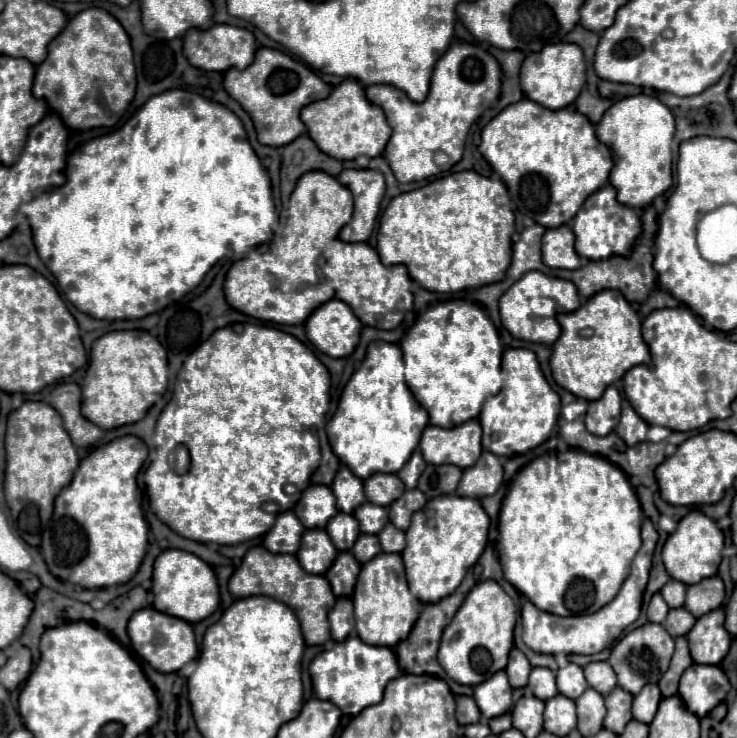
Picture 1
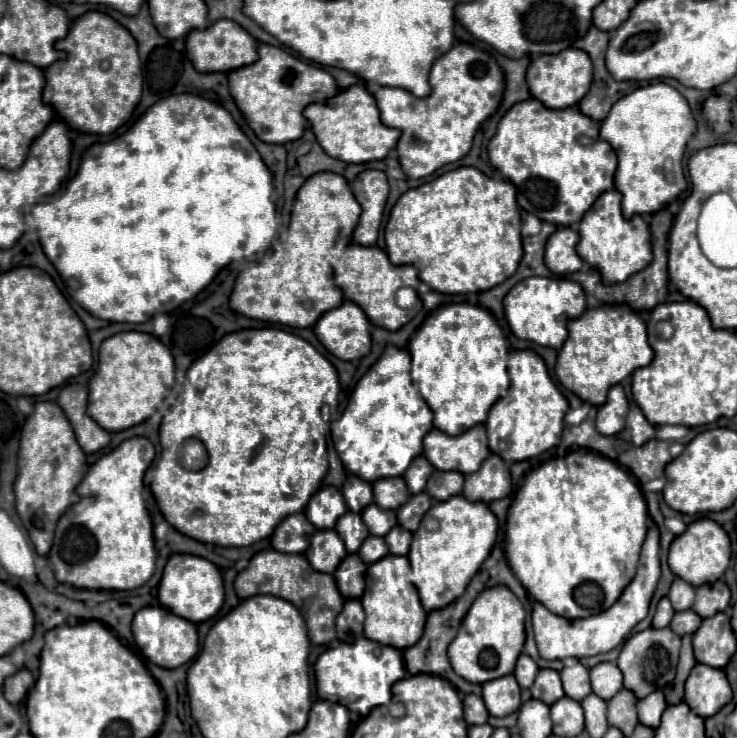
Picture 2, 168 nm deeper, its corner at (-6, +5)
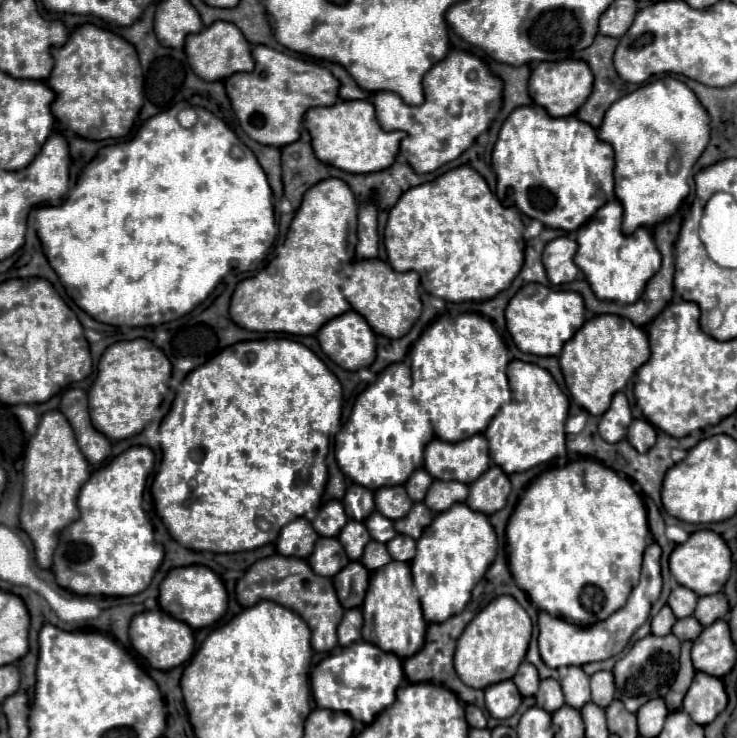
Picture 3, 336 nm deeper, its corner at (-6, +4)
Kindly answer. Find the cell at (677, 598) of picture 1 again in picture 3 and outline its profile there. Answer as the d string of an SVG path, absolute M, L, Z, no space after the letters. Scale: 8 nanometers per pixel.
M679 585L669 595L669 607L673 609L673 615L677 619L683 619L683 617L693 615L695 605L697 605L697 595L693 591L689 591L687 587L681 587Z

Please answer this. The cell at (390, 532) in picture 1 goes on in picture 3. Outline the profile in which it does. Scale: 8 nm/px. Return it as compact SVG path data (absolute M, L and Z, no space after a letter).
M397 535L395 539L391 539L387 543L389 547L389 555L395 559L395 561L403 561L403 563L409 563L415 555L415 541L407 535Z

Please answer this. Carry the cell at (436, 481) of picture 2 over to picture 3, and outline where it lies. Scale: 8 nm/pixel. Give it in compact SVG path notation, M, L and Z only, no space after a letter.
M433 481L433 487L429 489L425 497L425 505L433 513L441 513L449 509L453 503L465 503L469 493L469 487L459 481Z

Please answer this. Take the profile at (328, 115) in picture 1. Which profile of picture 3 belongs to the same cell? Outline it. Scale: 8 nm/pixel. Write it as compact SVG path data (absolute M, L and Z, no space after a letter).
M337 101L331 107L313 107L305 113L305 127L311 135L317 159L347 173L373 173L391 167L395 155L399 153L401 139L407 136L400 130L383 131L369 101Z

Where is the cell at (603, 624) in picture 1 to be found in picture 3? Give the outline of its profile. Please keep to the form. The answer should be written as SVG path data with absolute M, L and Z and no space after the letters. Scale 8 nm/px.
M657 543L649 545L643 555L643 569L641 569L641 579L639 585L631 591L625 607L615 611L609 619L595 623L591 629L589 627L579 627L565 623L563 619L551 617L549 613L539 613L539 653L541 659L547 667L581 667L585 663L595 663L595 661L605 661L609 657L615 657L617 653L623 651L623 647L629 643L631 635L647 621L651 605L659 599L661 595L661 547Z

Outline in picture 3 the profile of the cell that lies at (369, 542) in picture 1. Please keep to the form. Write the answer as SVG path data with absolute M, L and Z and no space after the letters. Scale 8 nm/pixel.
M377 541L367 543L365 553L361 557L361 563L365 563L365 567L369 571L375 571L377 567L383 567L389 561L391 561L391 555L387 553L387 547L383 543L377 543Z

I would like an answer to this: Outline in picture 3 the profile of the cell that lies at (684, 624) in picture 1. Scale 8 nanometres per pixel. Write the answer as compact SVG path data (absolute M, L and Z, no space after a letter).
M685 617L685 619L679 619L675 625L673 625L673 635L677 635L679 641L693 641L697 639L697 635L703 631L701 623L697 623L695 617Z

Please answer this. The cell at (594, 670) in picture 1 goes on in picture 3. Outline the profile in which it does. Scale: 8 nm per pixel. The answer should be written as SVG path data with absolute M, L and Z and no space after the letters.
M609 671L595 673L591 677L591 701L605 709L613 701L613 695L615 695L613 675Z

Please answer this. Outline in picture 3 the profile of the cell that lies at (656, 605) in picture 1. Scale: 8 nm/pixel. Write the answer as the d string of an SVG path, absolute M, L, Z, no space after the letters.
M665 605L653 619L651 619L651 633L653 635L669 635L671 629L673 629L673 623L675 623L675 615L671 611L669 605Z

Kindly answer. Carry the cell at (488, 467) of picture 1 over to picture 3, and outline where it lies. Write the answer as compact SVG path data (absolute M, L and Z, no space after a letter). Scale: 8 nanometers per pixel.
M493 465L477 481L473 481L473 485L469 485L467 503L469 507L473 507L473 511L493 515L495 511L505 507L509 491L511 491L509 477L501 471L501 467Z

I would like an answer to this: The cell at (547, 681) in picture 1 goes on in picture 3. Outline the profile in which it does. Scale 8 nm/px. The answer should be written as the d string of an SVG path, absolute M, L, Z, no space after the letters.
M543 679L535 699L537 699L537 707L541 707L543 711L549 711L549 713L553 713L553 711L557 711L557 707L565 705L561 685L555 679Z

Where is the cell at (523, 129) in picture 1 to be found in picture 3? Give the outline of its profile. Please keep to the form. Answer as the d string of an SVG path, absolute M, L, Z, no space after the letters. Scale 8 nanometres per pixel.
M517 107L499 131L493 149L497 173L497 197L505 207L517 207L545 227L575 231L585 225L599 207L615 199L613 193L613 147L597 139L591 125L563 117L553 119L543 107Z

